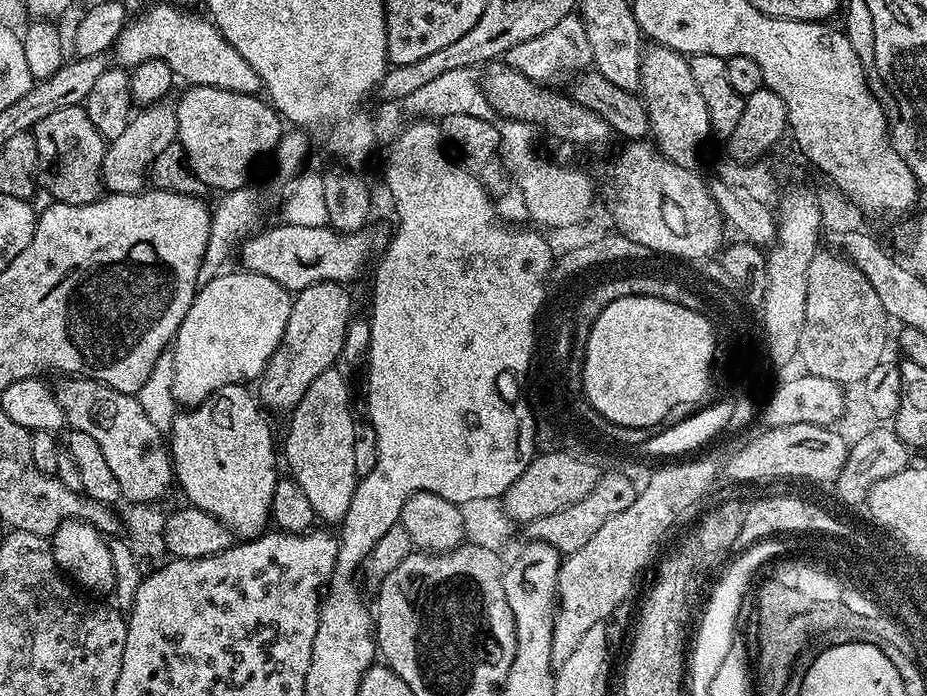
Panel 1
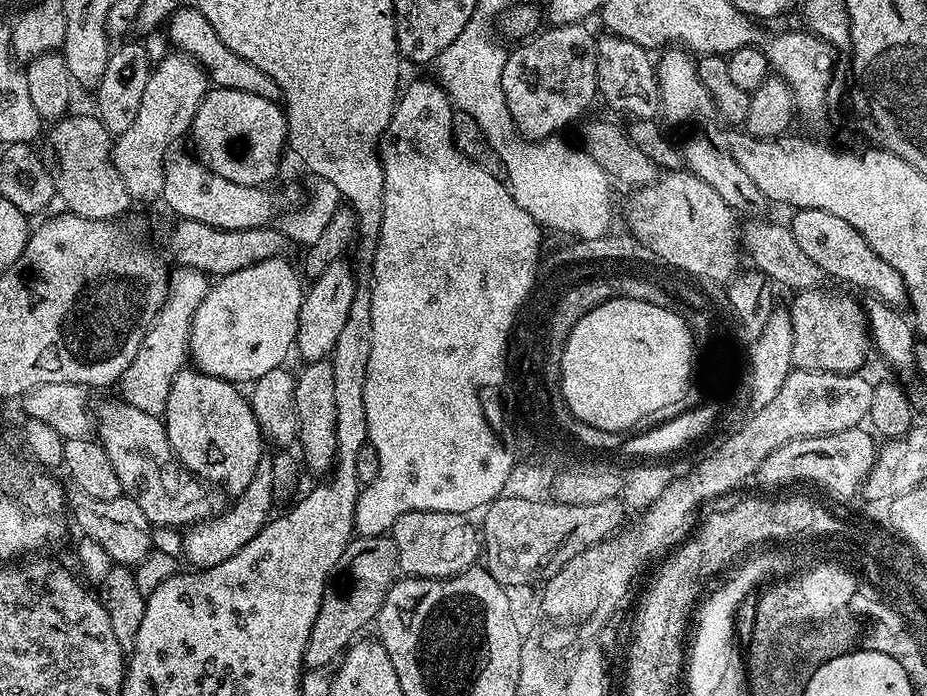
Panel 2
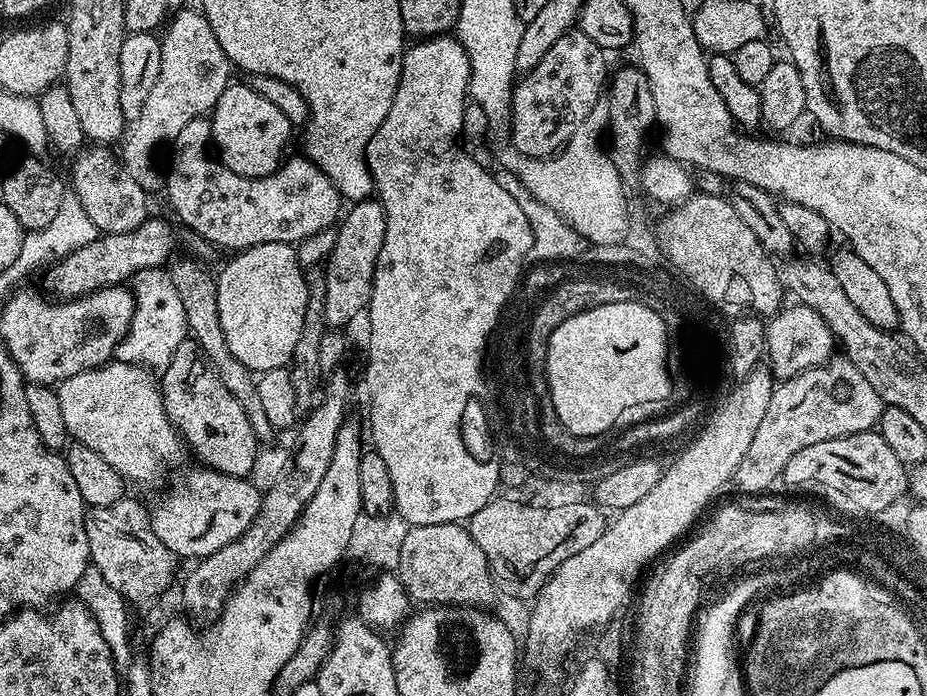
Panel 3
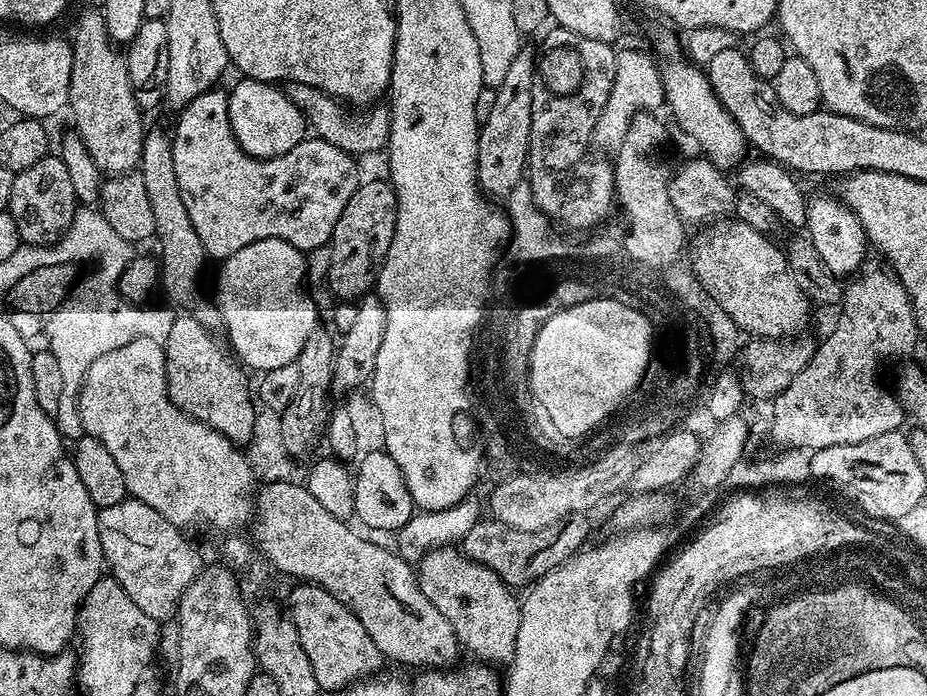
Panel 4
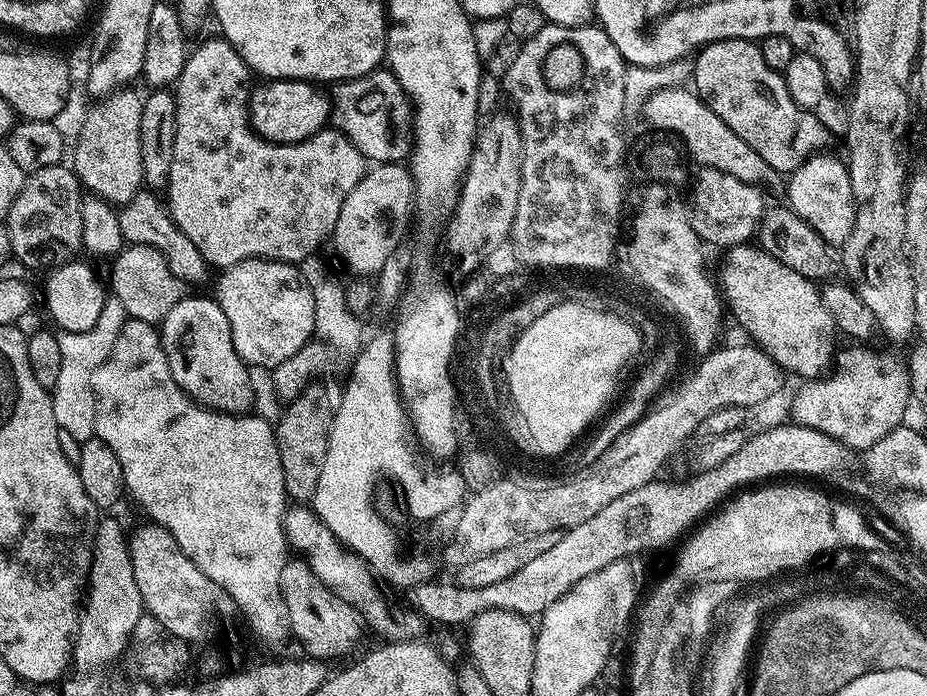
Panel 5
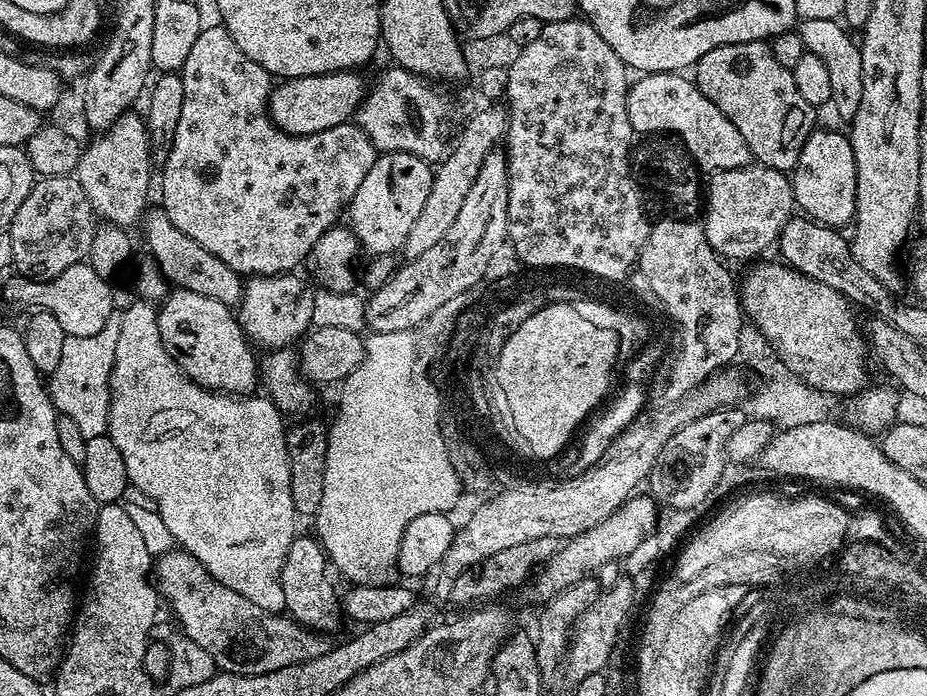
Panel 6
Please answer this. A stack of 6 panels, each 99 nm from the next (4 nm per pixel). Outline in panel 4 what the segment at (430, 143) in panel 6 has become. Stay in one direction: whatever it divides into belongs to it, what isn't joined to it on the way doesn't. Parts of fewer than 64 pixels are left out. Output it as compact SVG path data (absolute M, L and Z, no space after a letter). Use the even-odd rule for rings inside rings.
M287 81L283 85L284 93L302 110L304 121L308 123L309 129L319 139L330 142L338 146L343 152L351 154L353 157L361 158L367 152L376 152L387 149L388 135L390 134L390 122L392 113L387 107L368 106L363 109L364 112L359 116L359 111L345 106L341 101L335 100L330 94L318 90L314 86L306 86L306 82Z

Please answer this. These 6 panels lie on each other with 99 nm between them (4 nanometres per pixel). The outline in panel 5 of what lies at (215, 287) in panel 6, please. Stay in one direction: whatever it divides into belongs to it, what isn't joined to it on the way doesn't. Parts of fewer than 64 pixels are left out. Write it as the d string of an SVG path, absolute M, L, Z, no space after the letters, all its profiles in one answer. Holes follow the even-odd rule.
M141 190L134 194L119 209L120 225L122 234L128 244L145 244L154 246L160 250L169 263L170 270L174 272L187 286L200 284L207 278L210 273L210 265L198 254L198 246L186 238L186 234L180 232L180 227L172 221L172 215L168 212L167 207L162 203L155 191Z

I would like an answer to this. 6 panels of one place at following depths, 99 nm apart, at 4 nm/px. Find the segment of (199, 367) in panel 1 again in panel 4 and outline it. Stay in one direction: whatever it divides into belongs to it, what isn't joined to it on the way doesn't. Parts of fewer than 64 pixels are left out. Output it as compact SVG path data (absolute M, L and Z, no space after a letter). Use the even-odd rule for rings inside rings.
M262 238L258 242L250 242L250 246L242 246L238 254L227 256L219 268L220 277L216 280L214 299L224 319L226 340L232 343L231 351L238 357L239 363L249 369L257 368L260 374L278 370L278 366L294 364L306 338L318 325L318 305L305 284L305 253L290 246L290 242L282 242L282 238Z

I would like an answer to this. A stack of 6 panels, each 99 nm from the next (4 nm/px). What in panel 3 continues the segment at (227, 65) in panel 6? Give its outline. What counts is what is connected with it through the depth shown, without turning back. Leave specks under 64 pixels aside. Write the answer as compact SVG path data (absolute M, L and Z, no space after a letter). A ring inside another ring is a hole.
M199 116L174 138L170 145L172 161L166 164L166 192L168 200L176 211L176 216L192 232L200 235L201 241L209 245L217 244L220 248L243 250L253 248L266 242L282 242L297 245L300 241L318 234L324 228L333 227L342 216L342 197L326 174L311 160L303 155L285 159L275 172L266 174L262 178L246 178L242 174L234 174L214 155L212 142L211 119Z

